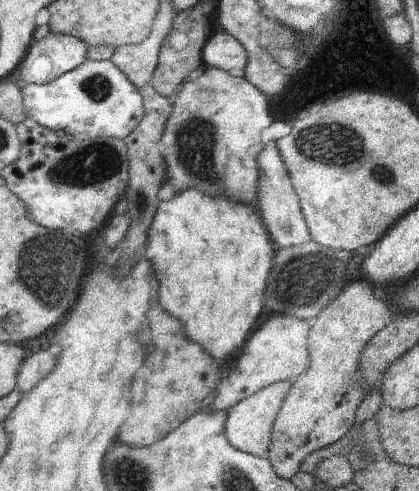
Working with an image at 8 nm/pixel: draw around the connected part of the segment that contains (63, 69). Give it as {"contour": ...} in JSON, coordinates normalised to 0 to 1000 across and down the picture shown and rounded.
{"contour":[[[119,63],[74,90],[50,124],[48,153],[67,171],[122,167],[205,122],[210,98],[193,79]]]}

